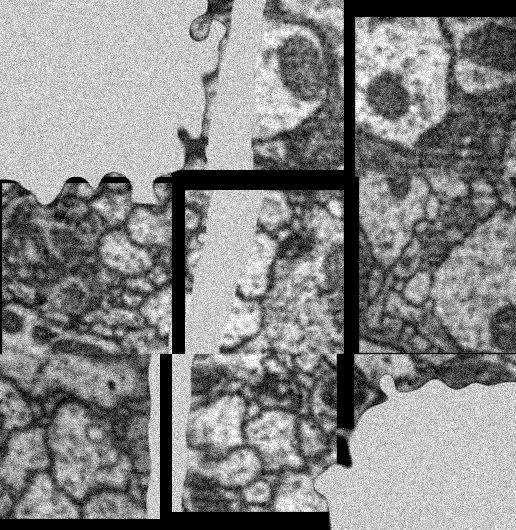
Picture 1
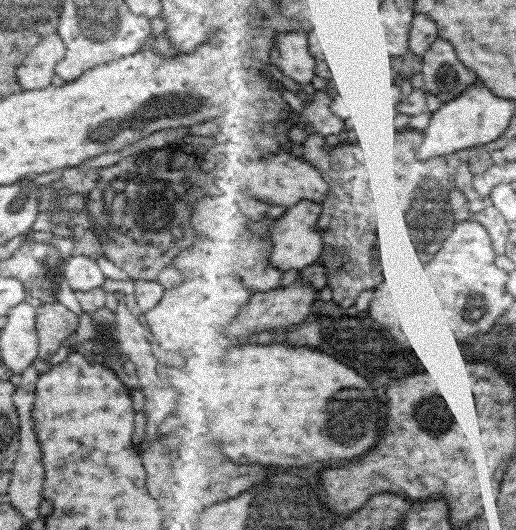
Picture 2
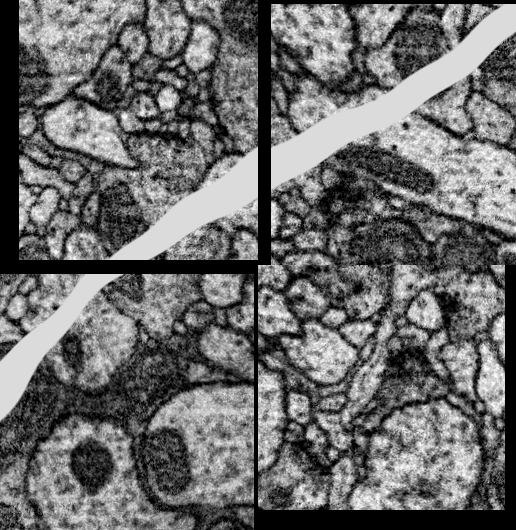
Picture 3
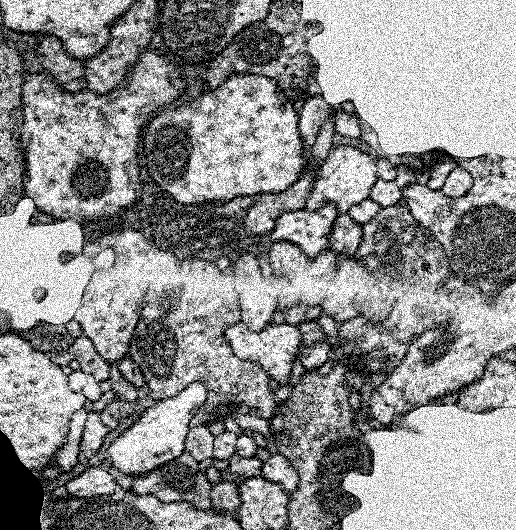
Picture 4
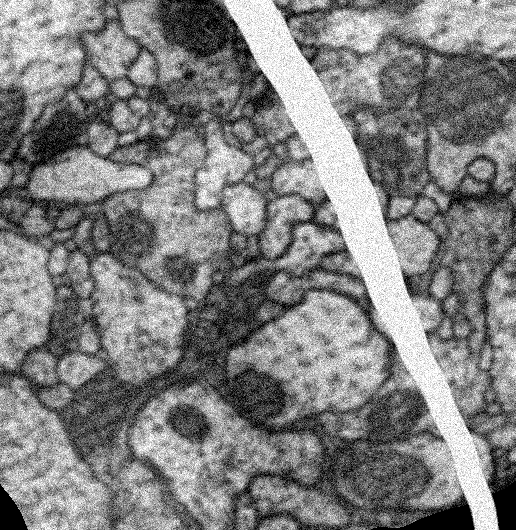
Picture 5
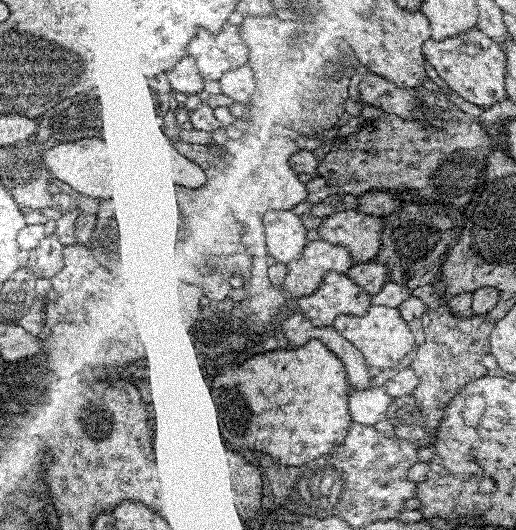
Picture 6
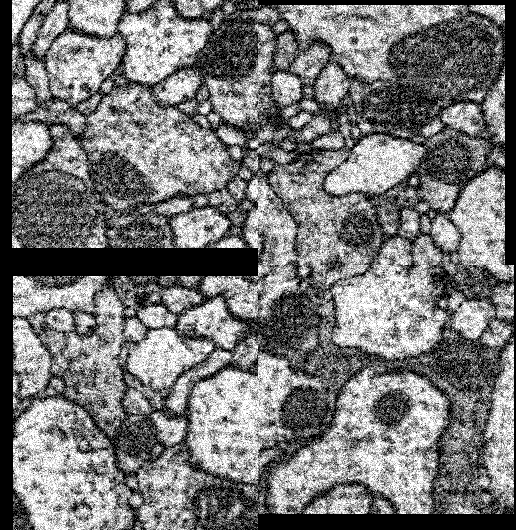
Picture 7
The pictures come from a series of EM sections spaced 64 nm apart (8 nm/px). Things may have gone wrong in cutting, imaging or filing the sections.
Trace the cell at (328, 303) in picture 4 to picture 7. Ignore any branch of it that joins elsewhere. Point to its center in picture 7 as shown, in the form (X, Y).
(181, 206)

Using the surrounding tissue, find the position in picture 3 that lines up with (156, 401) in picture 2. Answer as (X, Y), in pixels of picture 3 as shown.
(339, 430)

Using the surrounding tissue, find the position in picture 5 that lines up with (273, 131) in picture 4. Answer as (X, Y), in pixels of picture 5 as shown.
(346, 341)

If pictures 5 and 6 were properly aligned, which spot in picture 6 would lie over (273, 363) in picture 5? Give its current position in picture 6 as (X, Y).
(252, 389)

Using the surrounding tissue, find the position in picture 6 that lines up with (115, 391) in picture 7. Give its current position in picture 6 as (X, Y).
(429, 372)

